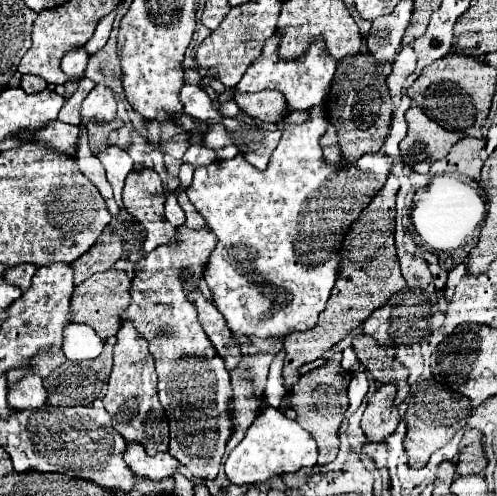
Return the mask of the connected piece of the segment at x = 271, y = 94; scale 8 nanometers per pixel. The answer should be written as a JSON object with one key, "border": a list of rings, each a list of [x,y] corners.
{"border":[[[258,91],[258,93],[232,93],[232,99],[250,117],[280,123],[286,113],[286,99],[280,91]]]}

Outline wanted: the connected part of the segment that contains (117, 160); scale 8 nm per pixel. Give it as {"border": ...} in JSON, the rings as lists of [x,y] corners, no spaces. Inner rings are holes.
{"border":[[[114,147],[114,151],[110,151],[110,157],[104,157],[102,159],[102,165],[106,169],[106,177],[114,189],[114,199],[116,203],[120,205],[122,199],[122,187],[124,187],[124,179],[126,175],[132,171],[132,159],[126,151],[120,151],[120,147]]]}

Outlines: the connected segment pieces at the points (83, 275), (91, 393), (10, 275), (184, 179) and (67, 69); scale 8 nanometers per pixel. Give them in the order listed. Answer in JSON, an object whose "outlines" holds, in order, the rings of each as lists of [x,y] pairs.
{"outlines":[[[[102,233],[94,247],[82,255],[78,261],[74,261],[70,267],[74,269],[74,285],[80,285],[94,273],[102,273],[114,267],[114,263],[122,255],[122,241],[116,233]]],[[[104,345],[104,351],[94,361],[66,361],[60,369],[64,373],[52,371],[44,379],[44,387],[48,391],[48,405],[92,405],[92,401],[100,395],[106,383],[106,373],[110,373],[112,369],[112,345]]],[[[22,263],[22,265],[14,265],[14,267],[8,267],[6,273],[2,275],[6,283],[10,285],[16,285],[20,287],[22,291],[26,291],[32,283],[32,277],[36,273],[36,265],[30,265],[30,263]]],[[[183,164],[179,169],[178,177],[180,179],[180,185],[185,189],[189,188],[194,174],[195,168],[190,164]]],[[[70,49],[62,57],[62,71],[70,77],[80,77],[88,65],[88,53],[86,49]]]]}

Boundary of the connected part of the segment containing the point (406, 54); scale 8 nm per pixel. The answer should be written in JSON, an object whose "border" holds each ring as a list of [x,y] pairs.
{"border":[[[404,45],[394,61],[392,73],[388,75],[388,89],[394,99],[394,105],[402,99],[402,83],[410,73],[414,73],[414,69],[416,69],[416,53],[412,45]]]}

